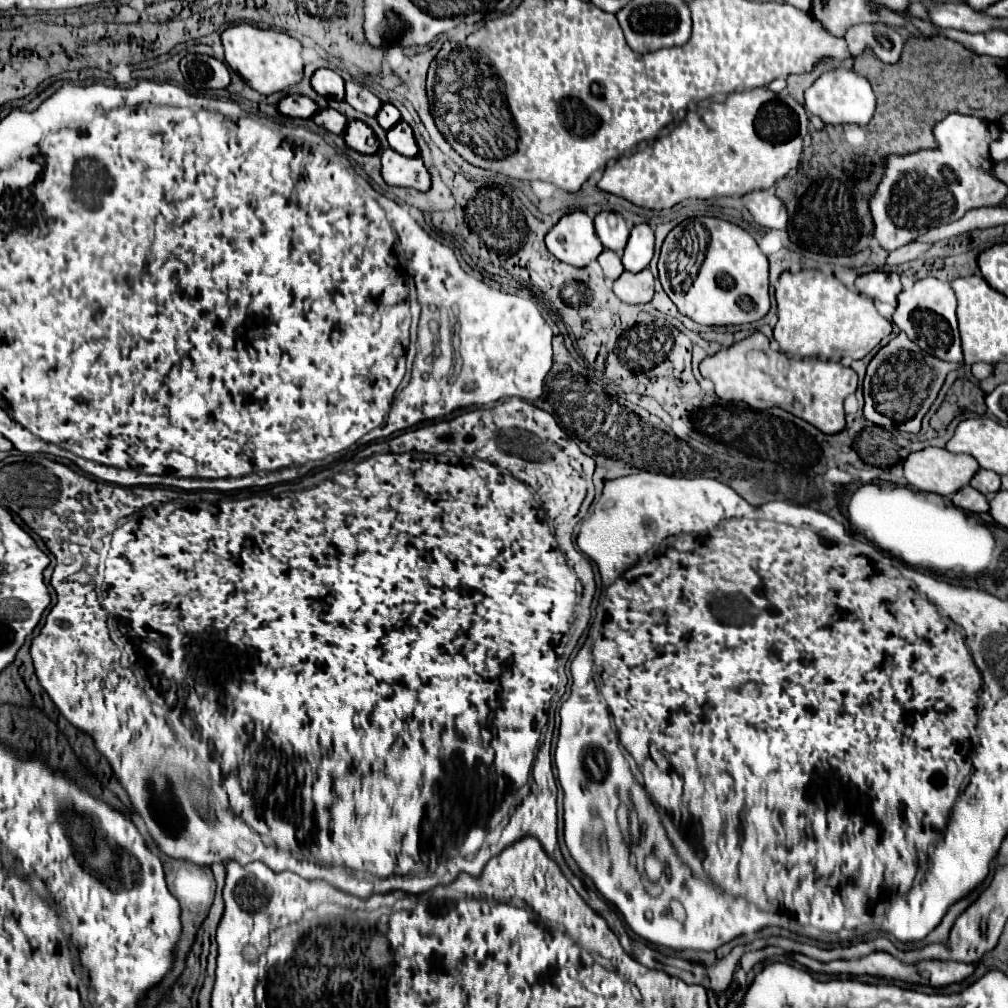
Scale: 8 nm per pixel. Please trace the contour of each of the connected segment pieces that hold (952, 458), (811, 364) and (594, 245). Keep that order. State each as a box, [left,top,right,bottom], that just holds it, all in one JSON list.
[[903,448,979,496],[699,332,857,434],[545,212,603,268]]

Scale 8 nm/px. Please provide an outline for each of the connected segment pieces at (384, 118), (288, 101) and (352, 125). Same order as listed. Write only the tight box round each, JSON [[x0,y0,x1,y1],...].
[[375,104,401,130],[277,96,319,118],[343,120,379,154]]

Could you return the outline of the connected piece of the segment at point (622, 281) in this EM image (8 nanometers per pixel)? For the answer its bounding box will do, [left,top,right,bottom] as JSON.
[613,268,655,304]

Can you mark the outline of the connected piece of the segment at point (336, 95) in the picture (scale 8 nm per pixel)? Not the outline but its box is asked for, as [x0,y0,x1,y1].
[311,68,345,100]

